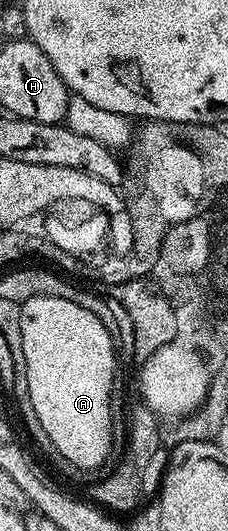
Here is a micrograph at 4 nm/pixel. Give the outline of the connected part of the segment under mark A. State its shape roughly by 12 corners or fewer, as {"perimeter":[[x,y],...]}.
{"perimeter":[[21,302],[26,392],[49,448],[110,455],[114,352],[92,311]]}

